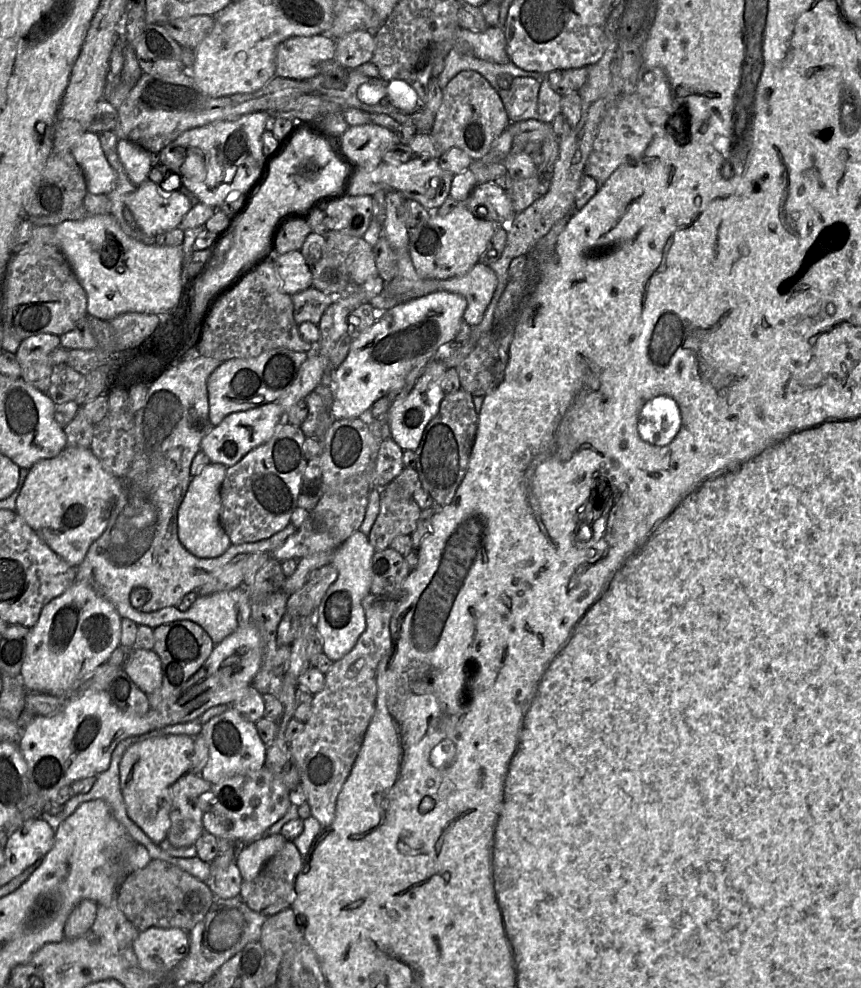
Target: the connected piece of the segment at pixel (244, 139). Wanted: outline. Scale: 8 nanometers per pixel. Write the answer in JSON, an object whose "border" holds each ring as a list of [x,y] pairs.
{"border":[[[257,111],[245,114],[234,121],[219,121],[185,131],[168,144],[160,154],[160,163],[181,177],[182,186],[193,193],[200,203],[219,209],[226,198],[251,190],[258,182],[263,166],[262,134],[269,129],[272,116],[268,112]]]}

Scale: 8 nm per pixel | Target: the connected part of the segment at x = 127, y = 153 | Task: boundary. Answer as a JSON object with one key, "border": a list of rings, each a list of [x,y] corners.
{"border":[[[125,139],[118,140],[117,151],[125,172],[134,185],[138,186],[149,180],[152,153]]]}

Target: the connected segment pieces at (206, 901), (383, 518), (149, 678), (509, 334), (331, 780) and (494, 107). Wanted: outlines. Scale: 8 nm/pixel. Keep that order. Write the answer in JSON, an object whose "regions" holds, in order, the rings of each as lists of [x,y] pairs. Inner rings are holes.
{"regions":[[[[151,859],[144,868],[125,876],[118,887],[116,904],[138,931],[161,927],[190,932],[204,919],[215,898],[206,882],[171,863]]],[[[381,488],[378,489],[380,491],[380,511],[368,536],[369,542],[374,548],[375,552],[379,552],[388,548],[390,546],[391,541],[396,536],[411,535],[416,528],[417,521],[422,511],[413,498],[404,499],[404,500],[394,500],[387,497],[386,495],[381,495]]],[[[136,647],[127,650],[123,670],[147,695],[156,691],[161,686],[161,662],[153,650]]],[[[565,215],[559,219],[549,232],[540,238],[528,252],[525,270],[520,277],[508,280],[506,288],[496,306],[489,329],[479,338],[472,351],[456,366],[461,389],[472,396],[484,396],[497,385],[497,381],[494,381],[494,373],[498,354],[500,351],[506,350],[508,352],[522,308],[527,305],[531,295],[545,276],[545,270],[549,269],[552,264],[557,263],[555,252],[557,238],[563,231],[569,217],[570,215]]],[[[368,594],[362,601],[365,630],[355,646],[341,659],[334,661],[324,674],[324,687],[313,695],[311,712],[300,735],[289,744],[311,815],[322,825],[332,824],[339,792],[349,776],[364,735],[375,712],[377,671],[390,646],[390,620],[396,601],[385,596]]],[[[464,70],[456,74],[443,89],[441,104],[429,133],[439,153],[456,147],[472,160],[477,160],[489,153],[492,143],[510,124],[497,91],[478,72]]]]}

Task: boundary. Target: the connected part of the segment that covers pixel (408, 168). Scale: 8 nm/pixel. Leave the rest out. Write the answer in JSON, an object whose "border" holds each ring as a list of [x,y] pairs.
{"border":[[[412,157],[401,164],[387,164],[381,162],[372,168],[362,168],[354,163],[352,179],[347,193],[352,196],[373,195],[378,190],[394,190],[401,193],[404,198],[419,202],[430,212],[443,204],[449,197],[449,191],[454,174],[443,168],[437,159],[421,159]]]}

